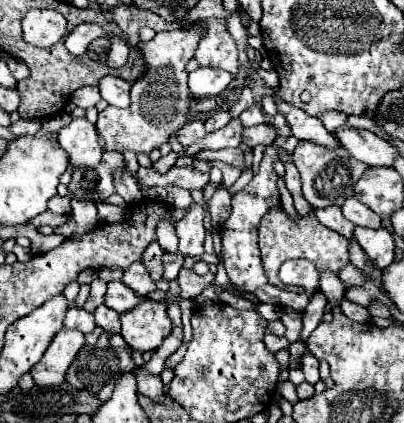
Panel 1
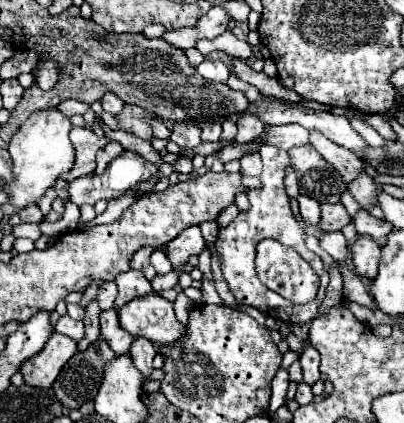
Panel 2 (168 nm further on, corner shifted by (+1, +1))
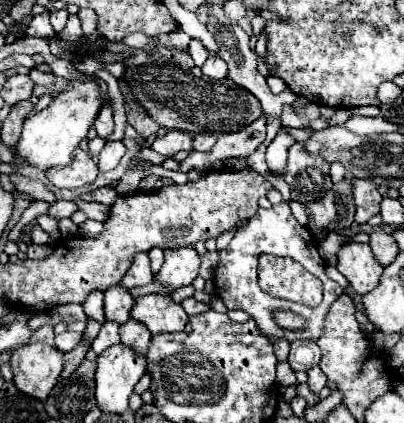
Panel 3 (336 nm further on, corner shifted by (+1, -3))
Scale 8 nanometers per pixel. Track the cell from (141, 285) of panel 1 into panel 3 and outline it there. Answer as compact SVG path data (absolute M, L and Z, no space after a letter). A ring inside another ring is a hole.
M113 286L113 290L105 292L105 320L113 320L117 324L123 324L131 316L135 300L123 286Z

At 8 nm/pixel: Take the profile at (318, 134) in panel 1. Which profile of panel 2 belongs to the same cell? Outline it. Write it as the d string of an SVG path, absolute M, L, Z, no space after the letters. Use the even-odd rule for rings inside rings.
M309 130L309 144L335 168L339 170L339 174L345 178L345 182L351 182L353 178L357 178L357 174L363 170L363 160L345 150L343 146L337 146L333 142L329 142L329 138L325 138L319 130Z

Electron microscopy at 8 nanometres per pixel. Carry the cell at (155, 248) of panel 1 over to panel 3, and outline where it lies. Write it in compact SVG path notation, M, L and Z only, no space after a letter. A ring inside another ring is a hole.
M137 254L135 260L133 260L133 266L127 270L121 284L125 288L133 288L133 286L145 286L151 280L153 280L153 272L151 272L151 266L149 266L149 256Z

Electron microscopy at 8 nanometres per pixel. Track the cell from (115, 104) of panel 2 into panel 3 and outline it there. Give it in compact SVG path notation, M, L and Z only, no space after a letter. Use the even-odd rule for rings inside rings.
M105 104L95 120L95 130L97 130L97 136L107 140L107 136L113 132L113 110L109 104Z

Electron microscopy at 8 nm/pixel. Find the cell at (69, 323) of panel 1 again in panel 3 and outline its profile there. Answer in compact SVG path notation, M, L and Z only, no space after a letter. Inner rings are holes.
M63 332L63 334L55 336L55 346L61 352L71 352L79 342L81 342L81 334L79 332Z

